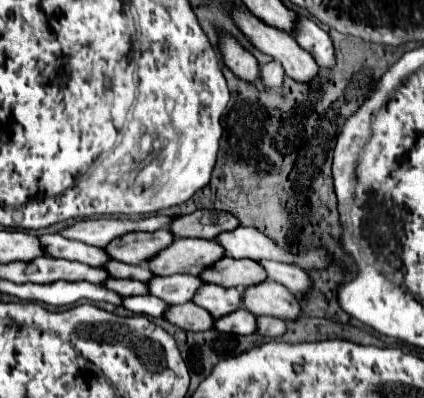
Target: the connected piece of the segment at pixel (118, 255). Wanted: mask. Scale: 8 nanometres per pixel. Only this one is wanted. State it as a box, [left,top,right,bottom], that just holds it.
[106,228,176,264]

